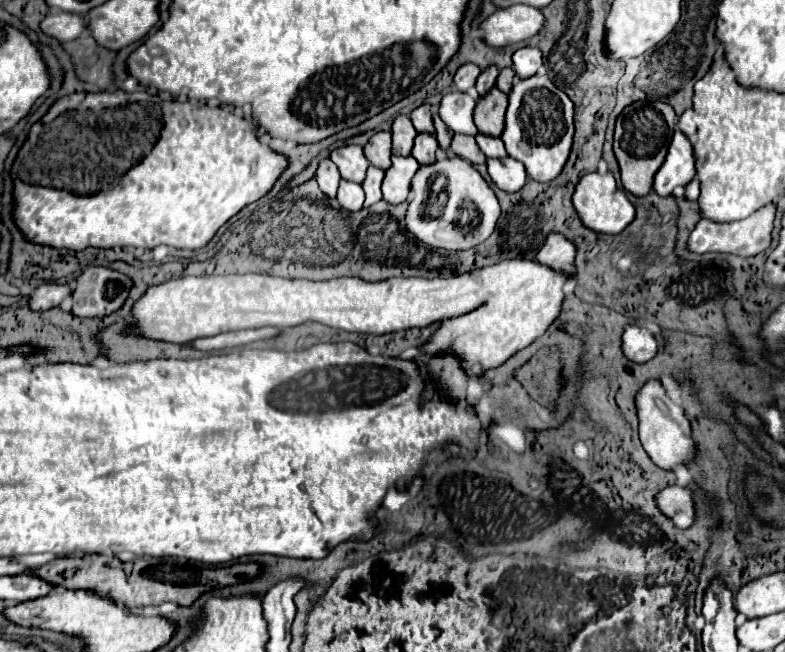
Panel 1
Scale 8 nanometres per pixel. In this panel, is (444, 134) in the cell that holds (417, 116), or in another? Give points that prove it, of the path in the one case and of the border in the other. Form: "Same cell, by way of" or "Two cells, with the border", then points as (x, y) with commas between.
Two cells, with the border (432, 107), (434, 126), (436, 127), (435, 135)

